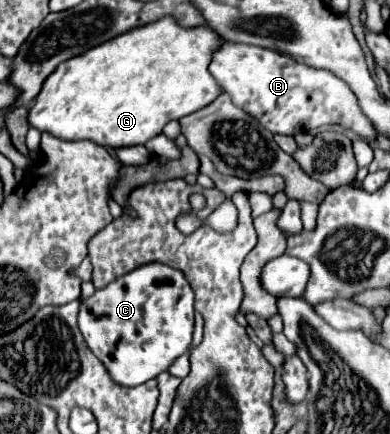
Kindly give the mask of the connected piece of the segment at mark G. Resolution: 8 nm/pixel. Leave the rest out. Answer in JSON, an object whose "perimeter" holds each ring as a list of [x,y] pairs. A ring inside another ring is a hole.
{"perimeter":[[[159,19],[147,27],[127,31],[93,47],[91,51],[85,51],[83,55],[77,55],[75,59],[59,63],[55,73],[45,79],[39,95],[35,97],[35,105],[29,109],[27,121],[41,133],[51,133],[57,139],[89,139],[107,149],[145,145],[149,139],[159,135],[169,121],[181,119],[209,105],[221,93],[219,85],[207,71],[211,53],[219,47],[219,43],[221,37],[213,29],[205,25],[183,29],[175,23],[175,19]]]}

